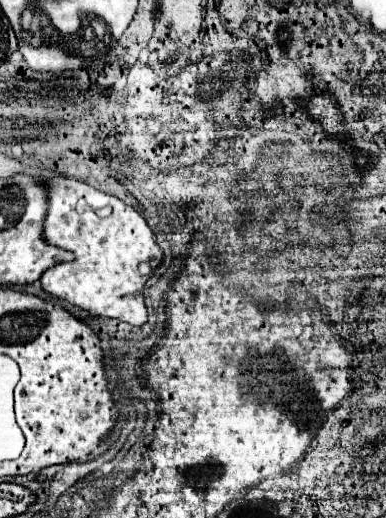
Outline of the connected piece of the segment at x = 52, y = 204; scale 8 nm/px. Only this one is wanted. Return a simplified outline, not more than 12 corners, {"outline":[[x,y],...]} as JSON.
{"outline":[[63,175],[43,237],[75,261],[43,291],[143,325],[143,285],[163,259],[133,207]]}

